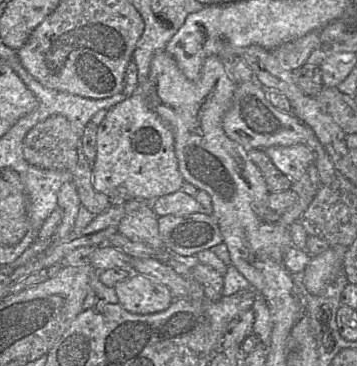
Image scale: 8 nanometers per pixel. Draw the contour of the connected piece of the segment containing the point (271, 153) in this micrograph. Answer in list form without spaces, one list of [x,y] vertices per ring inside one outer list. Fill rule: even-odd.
[[[305,143],[290,146],[271,146],[266,148],[265,152],[277,169],[289,177],[293,183],[298,182],[306,173],[308,166],[315,161],[315,153]]]

